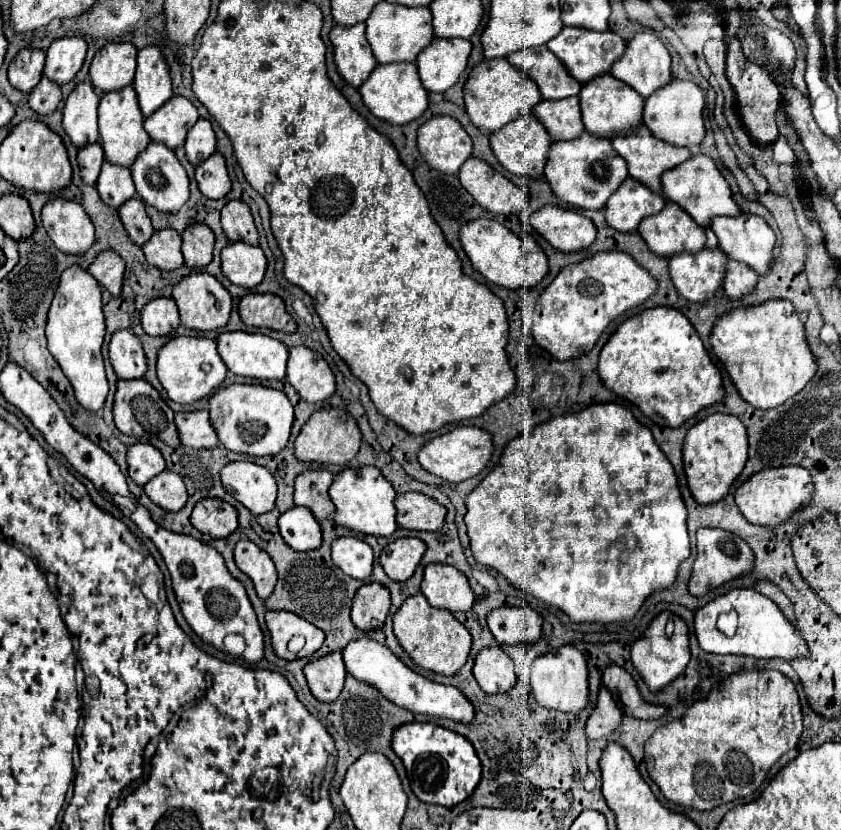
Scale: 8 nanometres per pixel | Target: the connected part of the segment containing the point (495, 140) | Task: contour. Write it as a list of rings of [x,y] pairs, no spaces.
[[[533,113],[521,115],[521,119],[513,119],[513,123],[507,123],[505,127],[501,127],[501,131],[495,131],[493,135],[489,135],[489,141],[495,157],[507,171],[513,171],[517,175],[527,175],[533,179],[543,175],[547,151],[551,147],[551,137],[545,131],[545,127],[535,119]]]

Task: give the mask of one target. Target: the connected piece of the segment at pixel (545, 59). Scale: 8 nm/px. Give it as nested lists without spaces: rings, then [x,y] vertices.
[[[547,47],[517,51],[517,55],[509,55],[509,61],[537,83],[543,99],[565,99],[581,91],[581,83],[569,75],[565,65]]]

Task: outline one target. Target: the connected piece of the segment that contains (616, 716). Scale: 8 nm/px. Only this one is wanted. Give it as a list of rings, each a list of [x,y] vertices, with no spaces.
[[[599,687],[597,705],[593,707],[589,719],[587,719],[587,737],[589,739],[601,739],[607,737],[611,731],[615,731],[621,725],[621,709],[617,703],[613,703],[613,695],[609,695],[607,687]]]

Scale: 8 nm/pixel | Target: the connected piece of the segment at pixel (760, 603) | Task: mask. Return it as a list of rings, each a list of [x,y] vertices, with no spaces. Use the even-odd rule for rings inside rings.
[[[753,587],[731,589],[729,593],[719,595],[719,597],[711,599],[709,603],[705,603],[703,607],[699,607],[695,611],[695,637],[697,637],[699,647],[703,651],[717,653],[717,655],[751,655],[757,659],[781,657],[787,661],[793,661],[795,657],[809,655],[805,641],[793,629],[793,625],[783,617],[783,613],[775,607],[775,603],[769,597],[755,591]],[[731,609],[735,609],[739,613],[739,627],[733,637],[727,637],[717,629],[715,623],[717,623],[719,613],[731,611]]]

